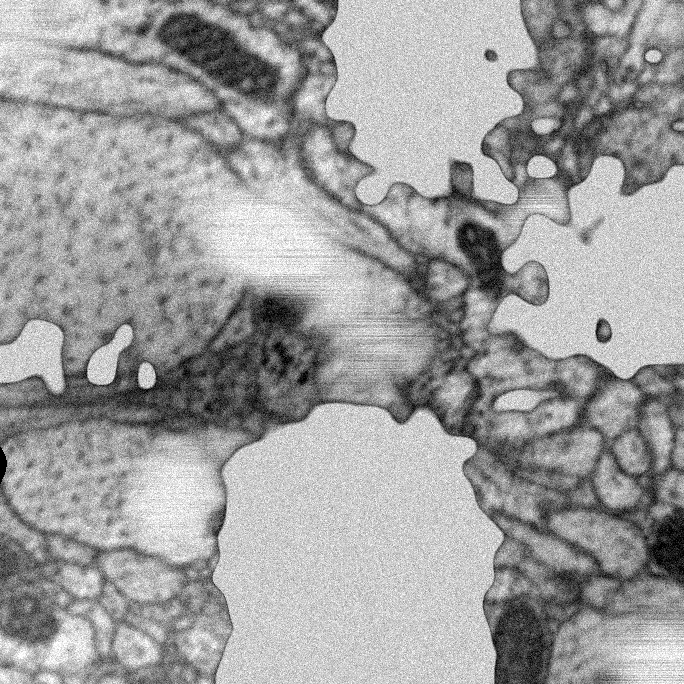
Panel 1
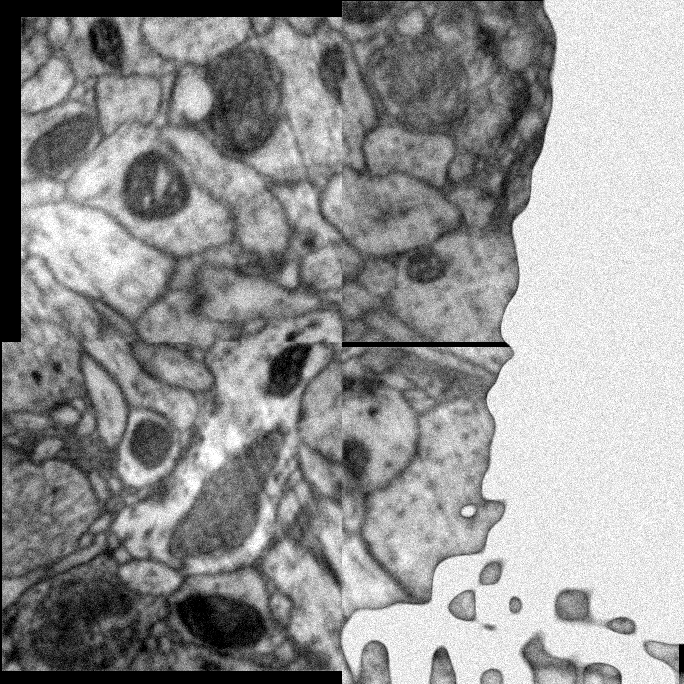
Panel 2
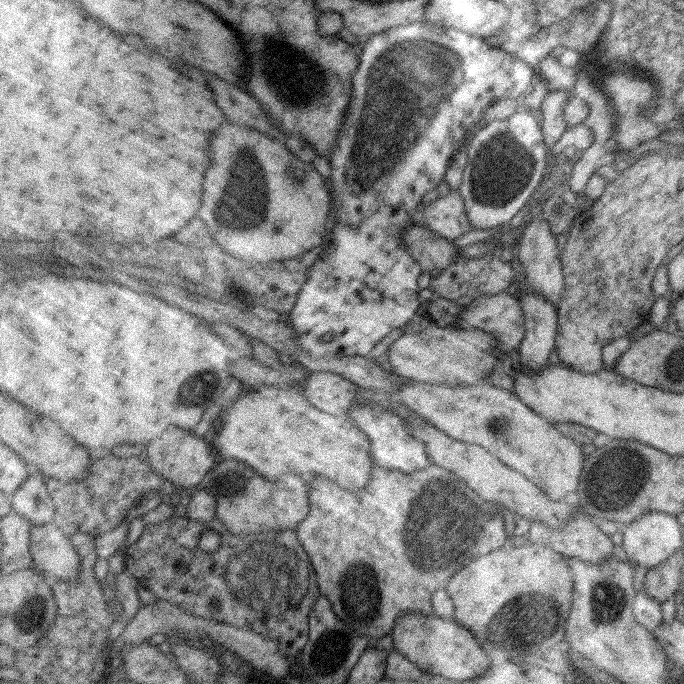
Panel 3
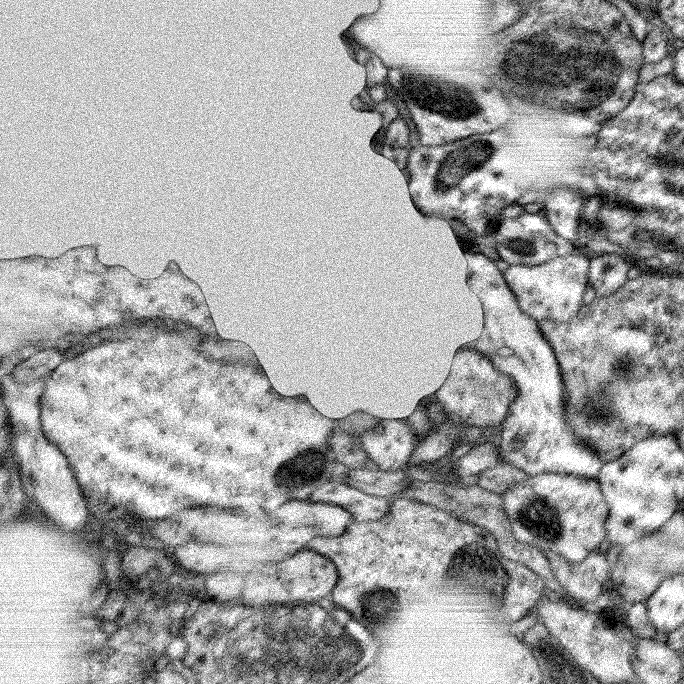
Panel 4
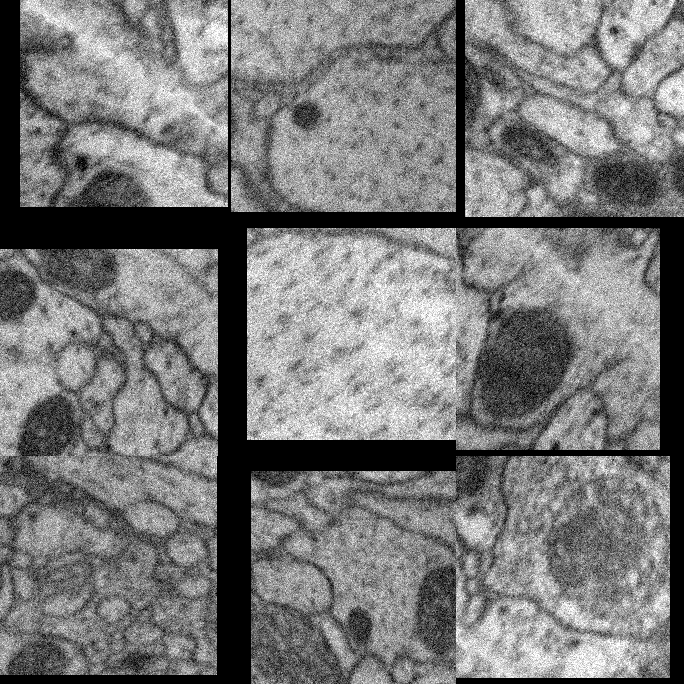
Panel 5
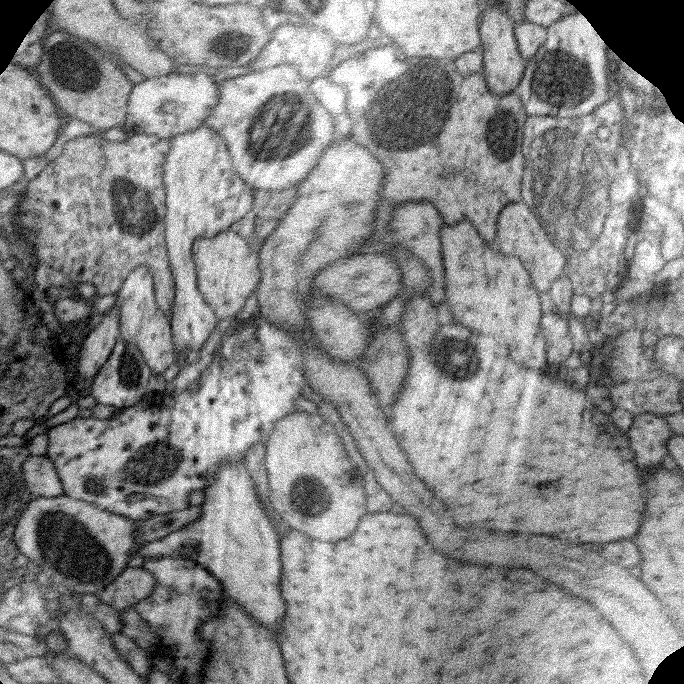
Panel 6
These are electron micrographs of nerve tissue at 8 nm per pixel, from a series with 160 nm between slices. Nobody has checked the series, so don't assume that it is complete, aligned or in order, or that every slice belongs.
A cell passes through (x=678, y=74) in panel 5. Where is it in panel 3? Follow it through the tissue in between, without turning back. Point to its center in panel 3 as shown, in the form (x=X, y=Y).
(x=649, y=540)

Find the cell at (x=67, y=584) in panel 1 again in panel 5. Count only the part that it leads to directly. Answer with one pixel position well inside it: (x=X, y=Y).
(x=10, y=500)

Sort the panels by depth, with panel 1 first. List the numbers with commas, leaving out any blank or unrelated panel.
1, 3, 2, 6, 4, 5

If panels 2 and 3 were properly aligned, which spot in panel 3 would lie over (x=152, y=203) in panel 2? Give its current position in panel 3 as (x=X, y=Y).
(x=507, y=426)

